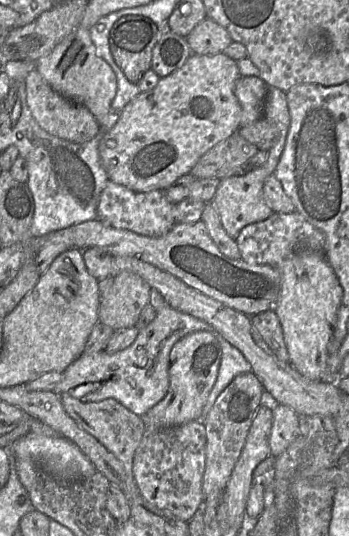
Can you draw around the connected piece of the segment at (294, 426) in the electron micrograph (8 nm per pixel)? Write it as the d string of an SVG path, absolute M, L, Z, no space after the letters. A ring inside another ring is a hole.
M273 403L273 423L269 437L270 455L279 456L299 435L300 416L289 406Z

